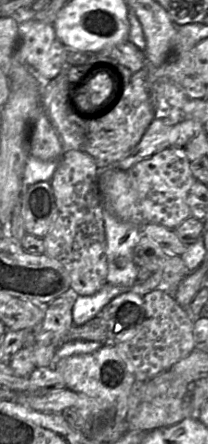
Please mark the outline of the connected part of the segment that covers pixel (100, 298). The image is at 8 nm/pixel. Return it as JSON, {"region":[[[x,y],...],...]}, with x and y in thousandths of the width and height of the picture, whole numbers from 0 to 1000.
{"region":[[[510,637],[471,658],[433,667],[375,664],[346,696],[351,730],[399,732],[409,725],[462,714],[543,671],[639,653],[644,644],[601,646]]]}

